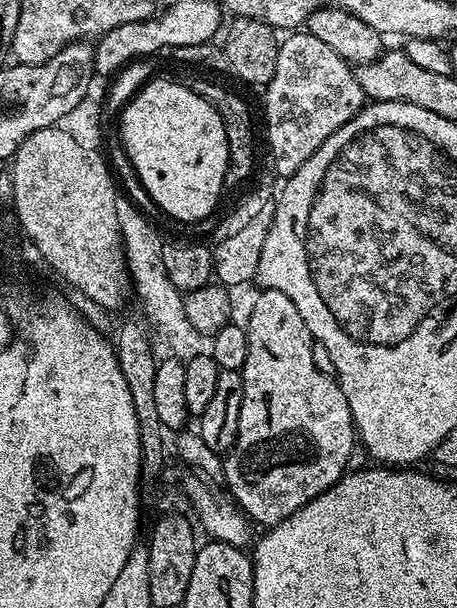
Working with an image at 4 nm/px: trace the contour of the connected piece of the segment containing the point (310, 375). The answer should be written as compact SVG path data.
M271 289L260 291L256 299L255 310L252 311L250 322L244 330L247 334L247 358L240 371L243 378L243 406L239 406L237 441L223 456L223 481L225 480L226 486L229 487L230 493L228 492L228 495L235 501L237 508L254 525L272 526L283 522L283 518L295 514L295 510L299 510L307 502L311 502L319 494L323 494L323 490L327 490L337 479L345 475L350 467L349 459L353 456L355 429L351 418L351 410L347 406L347 398L343 394L341 385L337 383L333 376L319 374L319 370L315 370L315 361L311 359L311 350L315 343L313 335L307 330L307 322L303 322L303 314L299 314L299 310L295 310L295 302L291 302L291 298L287 298L287 294Z

